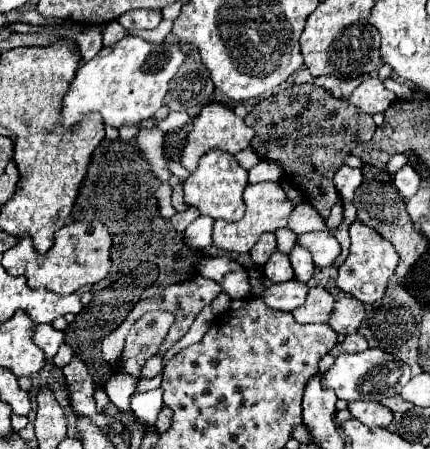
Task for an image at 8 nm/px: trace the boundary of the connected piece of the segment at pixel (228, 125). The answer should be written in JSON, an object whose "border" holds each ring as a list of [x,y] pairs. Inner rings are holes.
{"border":[[[207,104],[199,116],[193,118],[193,126],[191,126],[191,132],[187,136],[187,146],[183,150],[183,156],[181,156],[181,164],[187,168],[187,170],[195,170],[197,168],[197,162],[199,158],[213,150],[213,148],[219,148],[219,150],[225,150],[229,154],[237,154],[241,152],[243,148],[247,148],[251,144],[251,138],[253,138],[253,128],[249,128],[243,118],[239,118],[229,106],[225,104]]]}

